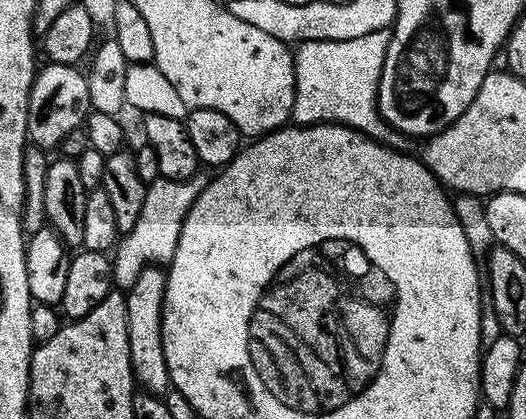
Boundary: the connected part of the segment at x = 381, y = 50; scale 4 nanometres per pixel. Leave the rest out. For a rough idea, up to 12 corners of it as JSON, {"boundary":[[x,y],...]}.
{"boundary":[[389,30],[300,43],[301,126],[349,126],[393,150],[414,139],[377,100]]}

